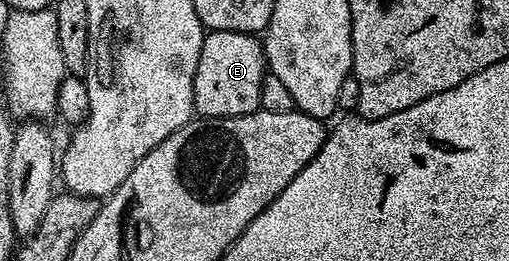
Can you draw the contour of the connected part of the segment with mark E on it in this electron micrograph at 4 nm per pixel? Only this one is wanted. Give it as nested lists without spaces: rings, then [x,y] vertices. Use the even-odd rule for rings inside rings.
[[[210,29],[203,39],[203,51],[199,51],[199,67],[195,67],[193,108],[201,117],[238,117],[255,113],[261,108],[261,88],[266,76],[265,51],[256,36]]]

